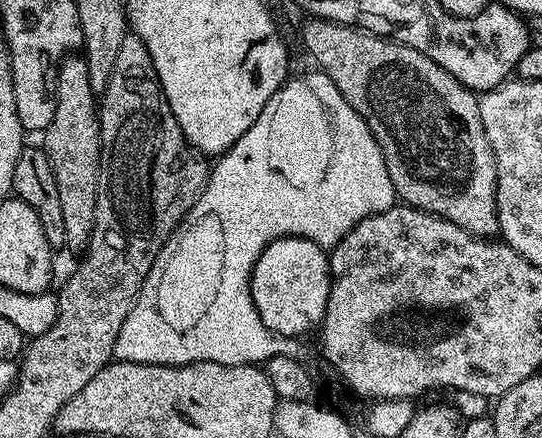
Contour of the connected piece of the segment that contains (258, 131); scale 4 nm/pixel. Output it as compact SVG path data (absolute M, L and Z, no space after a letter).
M313 72L289 77L283 86L270 96L266 108L254 120L252 127L236 141L224 154L215 159L208 175L208 182L198 196L198 200L190 209L188 215L180 221L176 231L169 236L166 244L158 252L146 280L136 297L134 308L130 308L130 316L122 324L122 332L118 332L118 340L114 344L114 355L122 362L137 362L138 364L154 364L155 366L189 366L191 362L217 362L227 366L251 366L265 364L276 356L288 356L299 359L300 342L295 338L287 338L281 334L270 332L266 324L262 324L262 316L258 316L258 308L252 303L252 269L258 256L275 238L309 238L314 244L331 248L339 244L346 232L350 232L362 220L374 216L378 212L386 212L391 206L397 205L396 189L386 172L386 160L382 156L382 148L378 148L378 140L370 132L366 120L350 108L346 96L334 88L334 80L330 76Z

